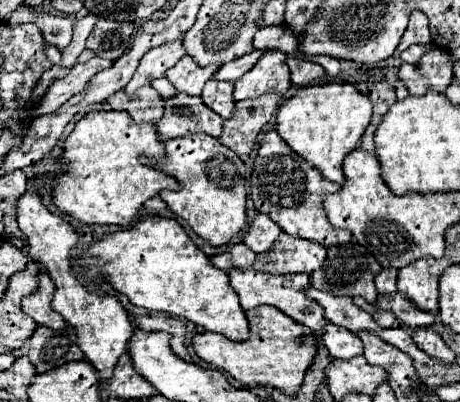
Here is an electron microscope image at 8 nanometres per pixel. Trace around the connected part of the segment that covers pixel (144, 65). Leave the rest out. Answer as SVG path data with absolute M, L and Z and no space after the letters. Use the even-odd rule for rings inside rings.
M181 39L149 49L149 51L143 55L143 59L139 61L139 67L137 67L133 79L129 81L129 85L127 85L123 91L125 91L127 95L131 95L137 87L143 87L143 85L151 83L153 79L163 77L165 71L167 71L169 67L173 67L183 55L185 55L185 49L183 49L183 45L181 45Z

